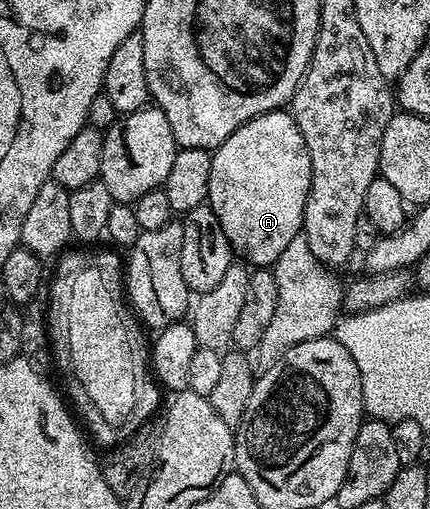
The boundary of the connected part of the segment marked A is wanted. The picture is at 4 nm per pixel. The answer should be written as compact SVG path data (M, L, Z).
M288 110L267 112L246 122L212 152L210 190L206 203L212 207L214 214L218 214L218 222L232 251L241 261L252 266L275 265L282 250L286 250L286 246L290 246L290 242L294 242L294 238L301 235L311 177L306 138L302 138L302 130L298 130L296 120Z

